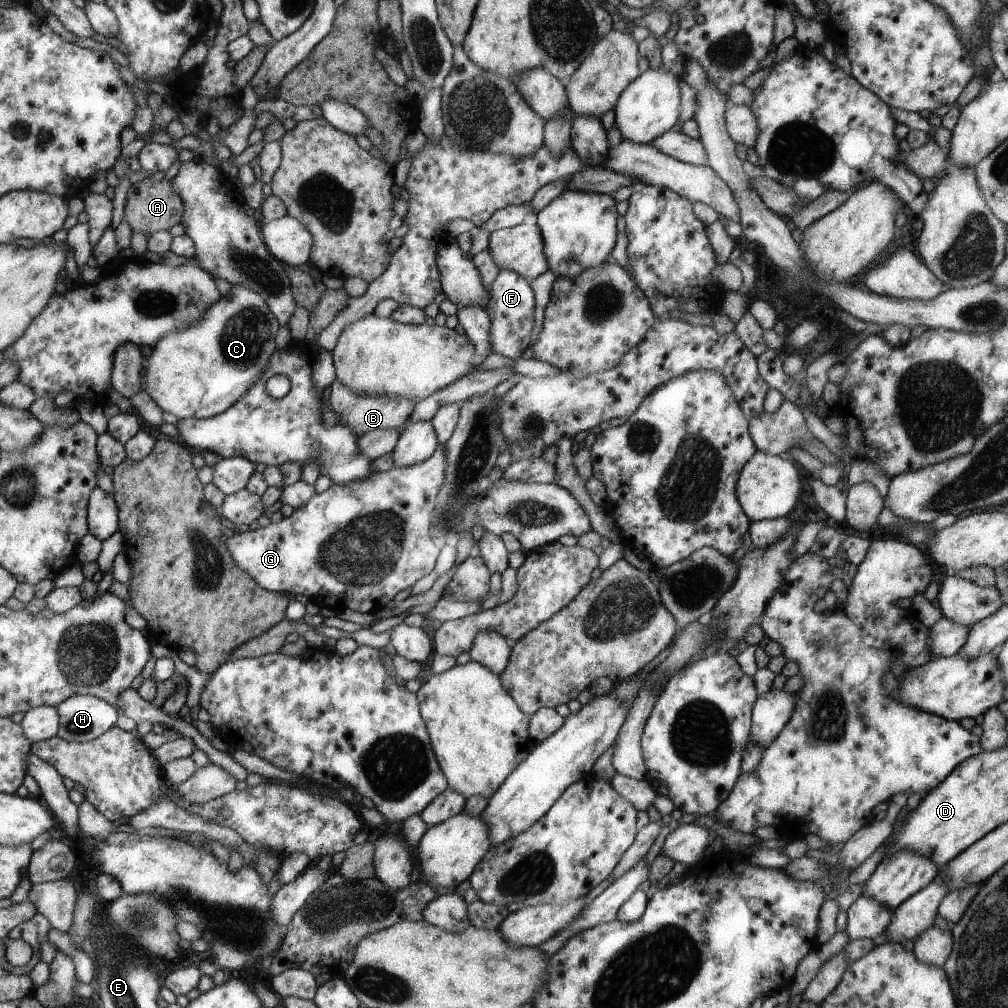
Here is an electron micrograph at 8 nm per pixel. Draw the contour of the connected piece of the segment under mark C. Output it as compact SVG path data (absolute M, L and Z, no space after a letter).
M232 286L231 293L226 296L221 294L220 300L204 314L198 325L172 331L148 349L150 353L145 391L163 411L176 415L178 419L210 419L227 411L259 382L276 352L274 336L281 324L272 316L267 301L246 287Z

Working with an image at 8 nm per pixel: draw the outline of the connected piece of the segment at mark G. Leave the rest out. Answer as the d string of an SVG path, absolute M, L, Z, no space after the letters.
M439 445L435 454L423 463L412 465L411 467L392 467L387 471L379 471L367 476L361 481L350 481L349 483L332 483L327 490L322 493L315 493L306 504L294 510L291 516L285 517L281 522L270 523L266 527L257 528L247 532L235 534L228 538L227 543L233 554L233 559L241 569L244 569L263 588L269 591L287 593L292 597L296 594L304 594L309 600L316 603L320 608L332 608L336 614L342 610L355 610L358 612L370 612L376 610L376 600L378 600L378 610L384 608L390 600L401 590L413 586L420 578L434 570L436 558L440 554L441 544L434 542L430 536L429 528L431 523L431 512L436 506L436 495L442 486L445 477L445 446Z

